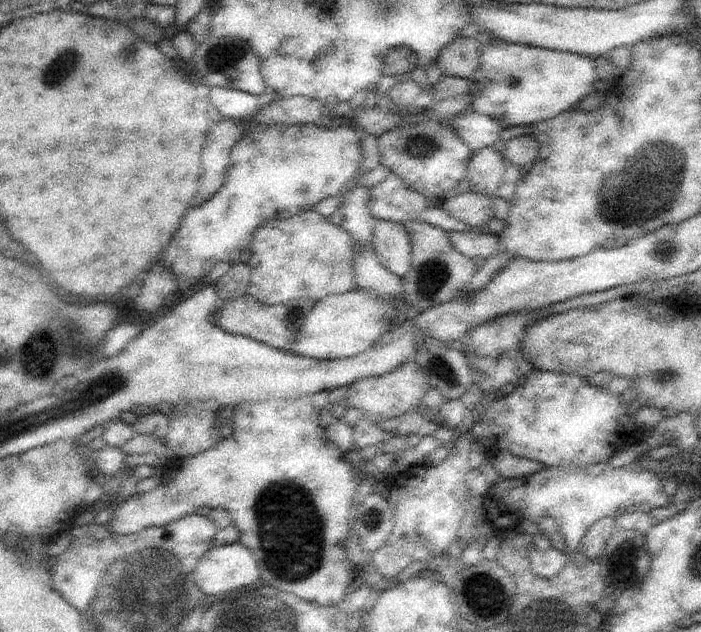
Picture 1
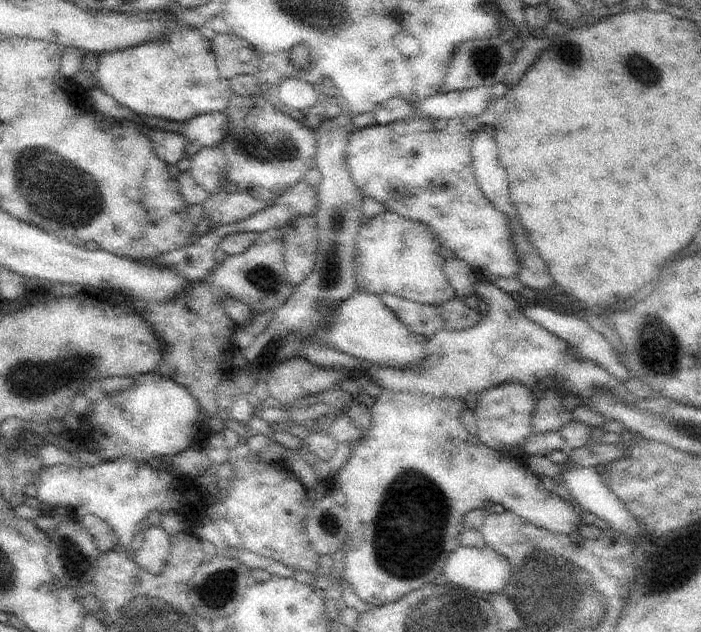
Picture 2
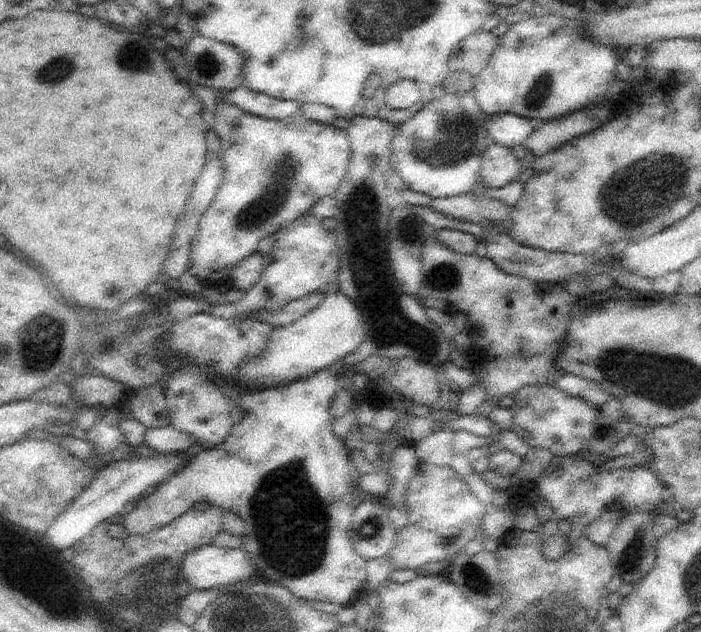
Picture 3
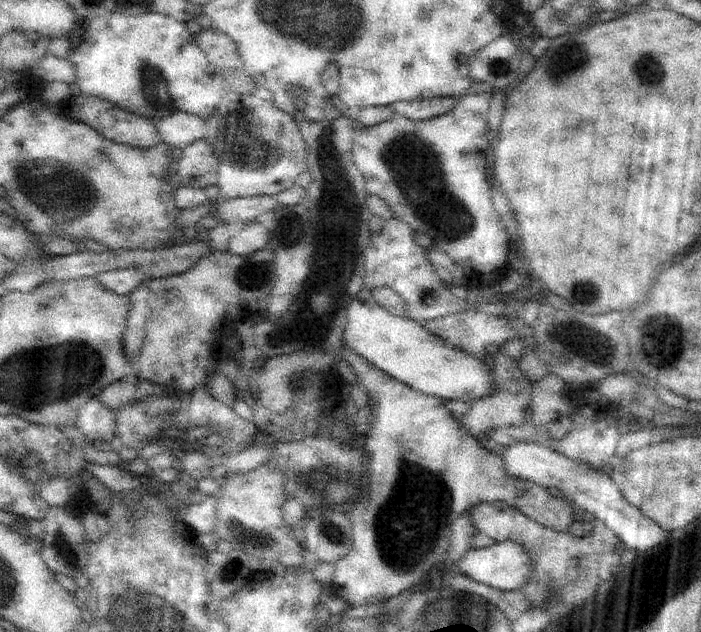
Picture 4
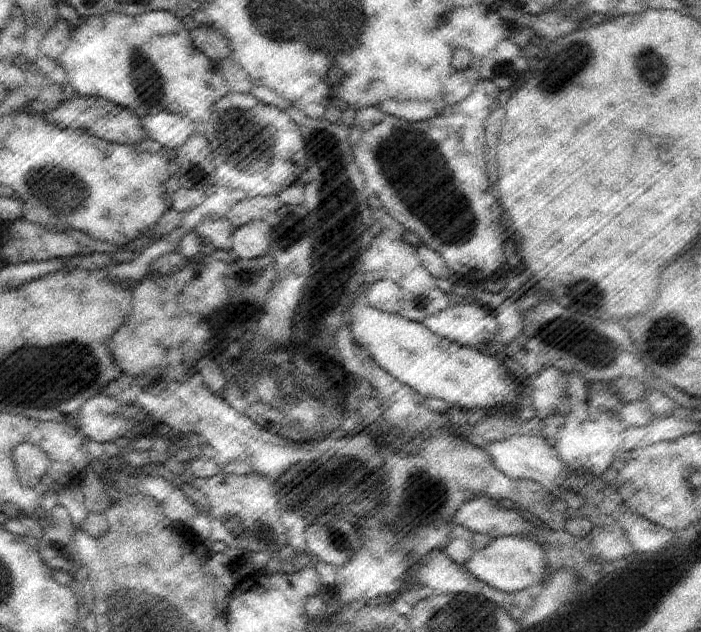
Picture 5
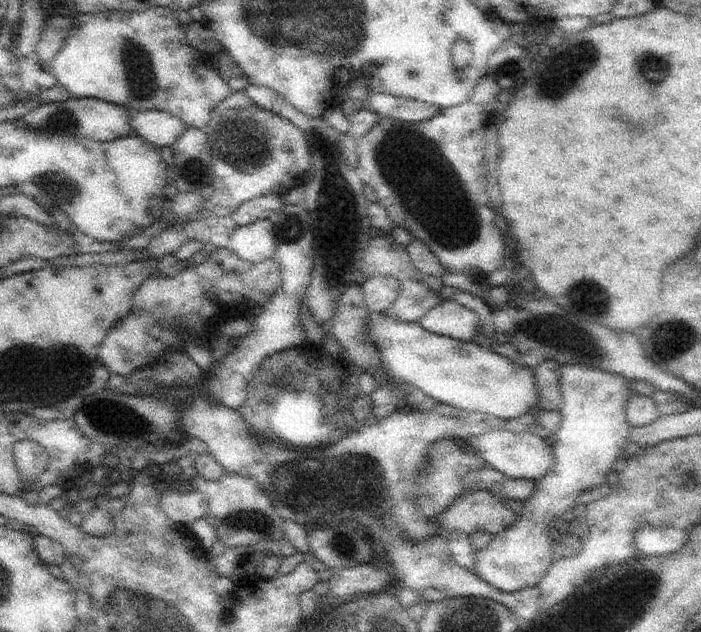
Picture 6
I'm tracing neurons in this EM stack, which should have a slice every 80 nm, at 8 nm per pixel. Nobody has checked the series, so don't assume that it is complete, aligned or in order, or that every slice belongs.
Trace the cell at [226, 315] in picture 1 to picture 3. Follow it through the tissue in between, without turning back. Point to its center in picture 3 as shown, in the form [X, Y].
[297, 309]

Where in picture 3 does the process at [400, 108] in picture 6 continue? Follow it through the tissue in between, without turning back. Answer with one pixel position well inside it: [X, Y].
[259, 105]

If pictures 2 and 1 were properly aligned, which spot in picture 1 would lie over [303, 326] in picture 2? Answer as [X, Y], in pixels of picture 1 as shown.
[397, 326]

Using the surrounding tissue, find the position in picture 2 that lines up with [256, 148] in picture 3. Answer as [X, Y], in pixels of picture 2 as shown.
[444, 148]

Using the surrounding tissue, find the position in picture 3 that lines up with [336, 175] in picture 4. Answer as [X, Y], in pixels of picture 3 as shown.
[364, 175]

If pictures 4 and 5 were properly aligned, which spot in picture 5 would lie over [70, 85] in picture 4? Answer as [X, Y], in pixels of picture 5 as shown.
[70, 85]

